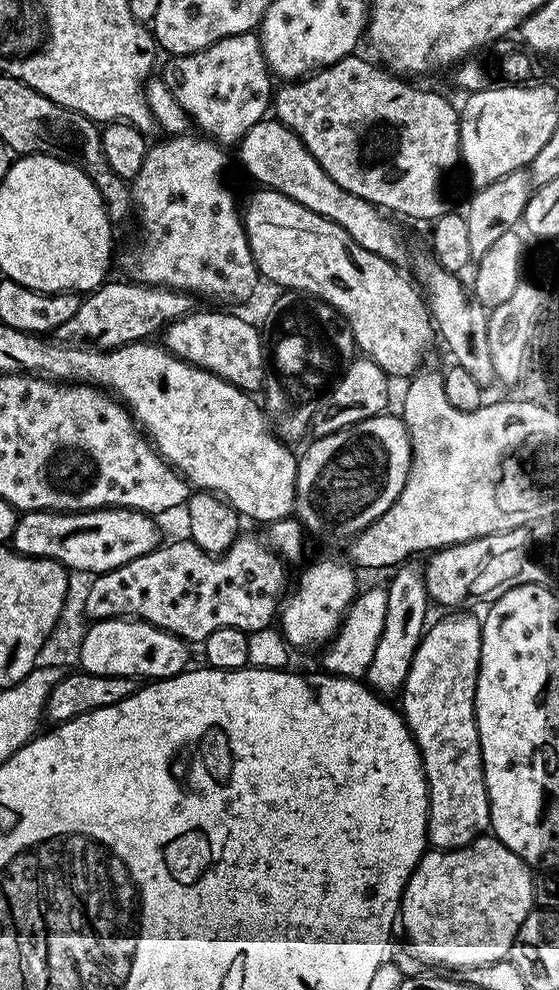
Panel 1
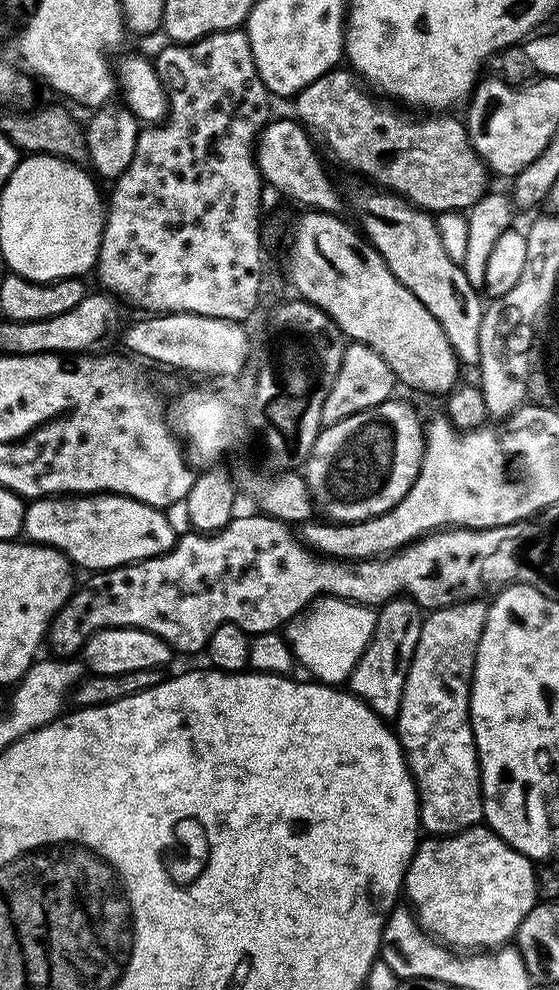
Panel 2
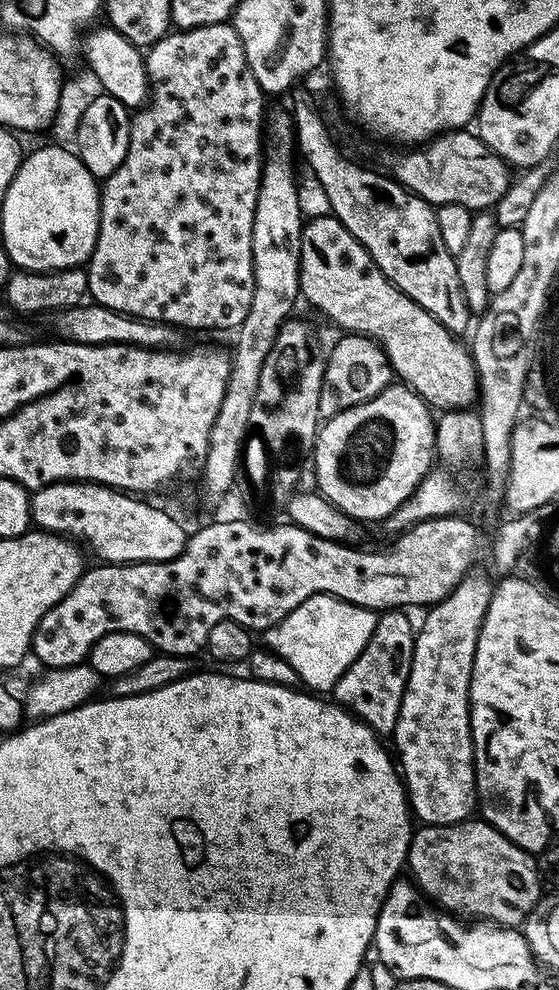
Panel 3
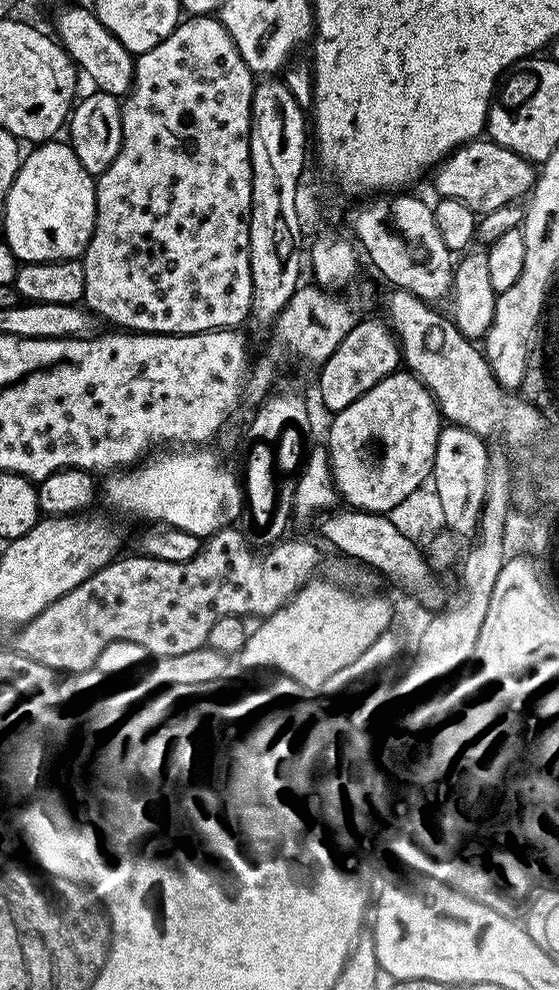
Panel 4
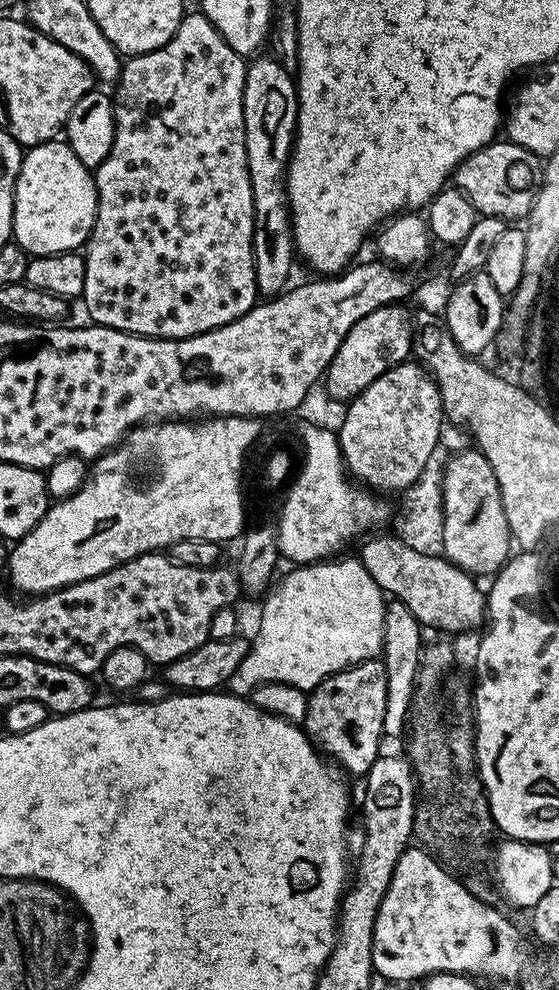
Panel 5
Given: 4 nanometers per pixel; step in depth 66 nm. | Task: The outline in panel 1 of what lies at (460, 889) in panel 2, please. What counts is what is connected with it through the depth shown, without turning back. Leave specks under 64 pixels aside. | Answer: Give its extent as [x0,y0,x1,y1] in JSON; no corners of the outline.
[398,834,534,970]

